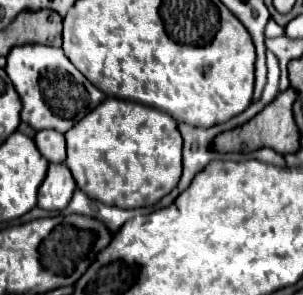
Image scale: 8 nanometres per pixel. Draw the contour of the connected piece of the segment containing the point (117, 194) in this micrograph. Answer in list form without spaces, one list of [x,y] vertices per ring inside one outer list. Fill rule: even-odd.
[[[107,98],[85,118],[81,118],[81,122],[77,122],[69,132],[65,132],[65,138],[67,138],[65,164],[69,166],[77,182],[77,188],[85,190],[89,198],[95,198],[103,204],[119,208],[137,208],[155,204],[159,198],[169,194],[181,178],[183,140],[177,130],[177,122],[157,108],[119,98]]]

